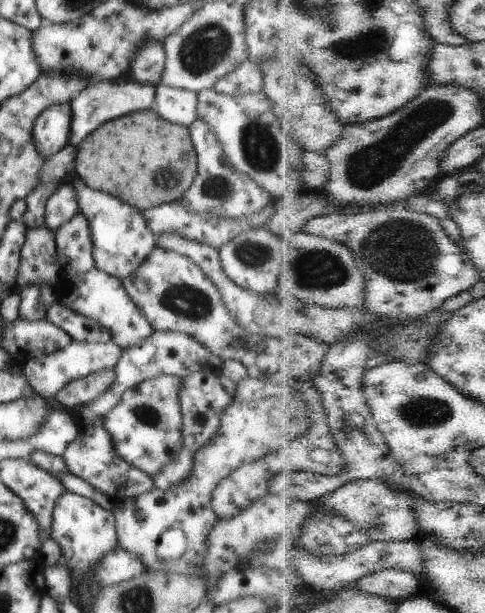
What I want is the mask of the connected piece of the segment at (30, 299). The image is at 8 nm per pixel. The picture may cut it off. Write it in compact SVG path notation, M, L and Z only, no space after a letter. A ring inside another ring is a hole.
M47 283L29 284L20 289L19 317L22 321L38 321L47 318L48 310L57 300L57 288Z

